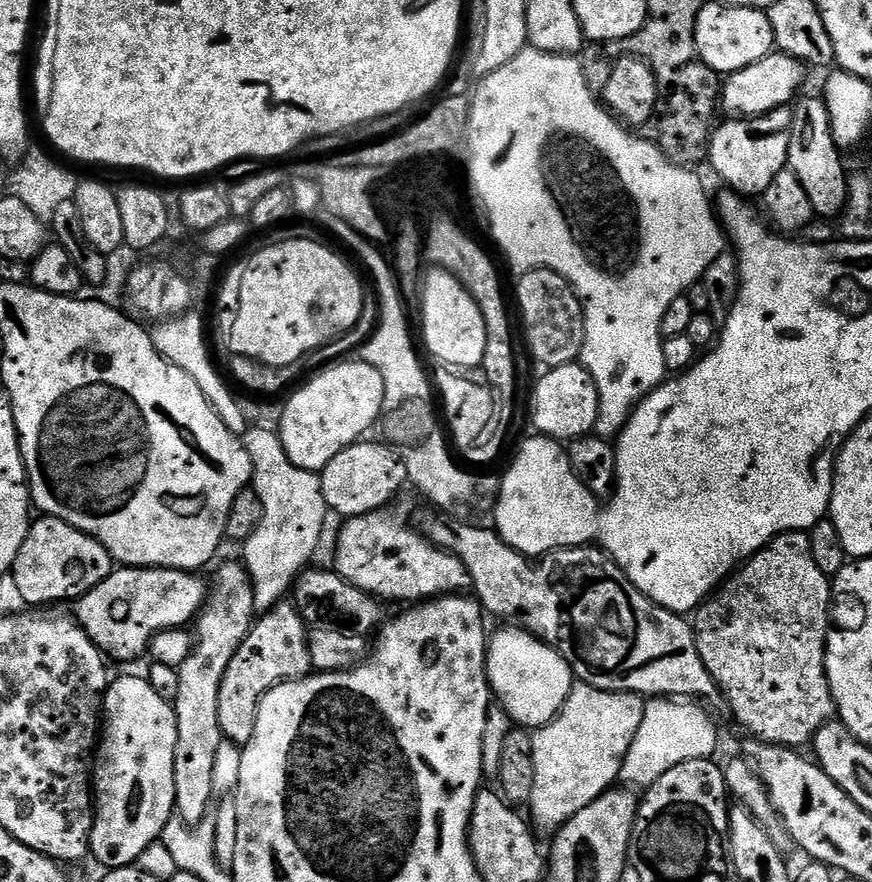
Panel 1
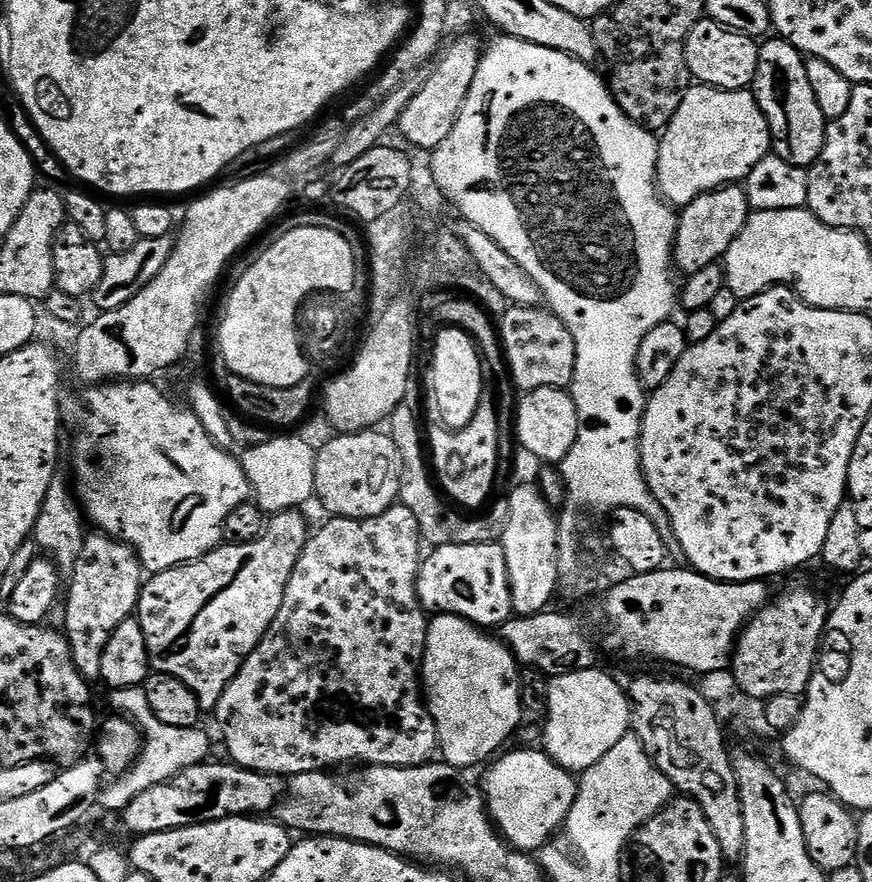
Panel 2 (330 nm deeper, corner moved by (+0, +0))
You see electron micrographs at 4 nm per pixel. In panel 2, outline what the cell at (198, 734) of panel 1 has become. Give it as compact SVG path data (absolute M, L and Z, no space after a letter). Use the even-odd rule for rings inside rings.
M277 512L267 521L264 532L254 542L224 542L202 558L147 577L144 589L140 591L138 619L146 638L151 671L165 672L178 678L178 682L186 682L198 698L201 713L208 714L215 710L226 686L230 686L244 664L244 659L263 642L266 630L270 630L274 618L278 618L286 588L310 535L310 527L304 521L302 512Z

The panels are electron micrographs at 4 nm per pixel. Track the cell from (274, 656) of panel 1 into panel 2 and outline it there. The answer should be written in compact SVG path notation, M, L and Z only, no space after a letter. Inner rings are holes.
M397 502L390 510L374 518L351 520L337 516L325 521L317 532L315 529L308 537L286 588L284 601L278 610L278 618L274 618L270 630L266 630L263 642L244 659L244 664L230 682L230 686L226 686L214 710L216 724L220 727L220 736L228 747L227 759L243 768L285 778L291 778L303 772L336 770L339 769L336 768L339 764L356 766L359 765L356 764L359 760L364 766L381 764L399 768L431 764L437 759L440 739L434 718L428 713L426 696L422 691L422 669L430 616L420 604L416 585L422 563L422 551L420 552L422 537L418 518L414 518L414 513L407 506Z

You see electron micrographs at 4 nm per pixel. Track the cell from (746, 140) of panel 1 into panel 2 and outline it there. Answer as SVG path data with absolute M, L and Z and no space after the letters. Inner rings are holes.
M740 186L718 188L687 204L679 213L676 226L675 267L679 271L681 268L684 274L691 274L702 270L702 266L723 261L734 238L738 238L742 226L748 221L749 211L748 196Z

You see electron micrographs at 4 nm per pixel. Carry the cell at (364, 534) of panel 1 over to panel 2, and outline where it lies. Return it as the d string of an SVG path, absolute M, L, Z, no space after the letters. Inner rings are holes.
M499 543L471 544L470 546L433 547L432 553L423 557L418 574L418 598L420 604L432 614L460 616L484 630L492 630L513 619L511 584L507 574L506 554Z

